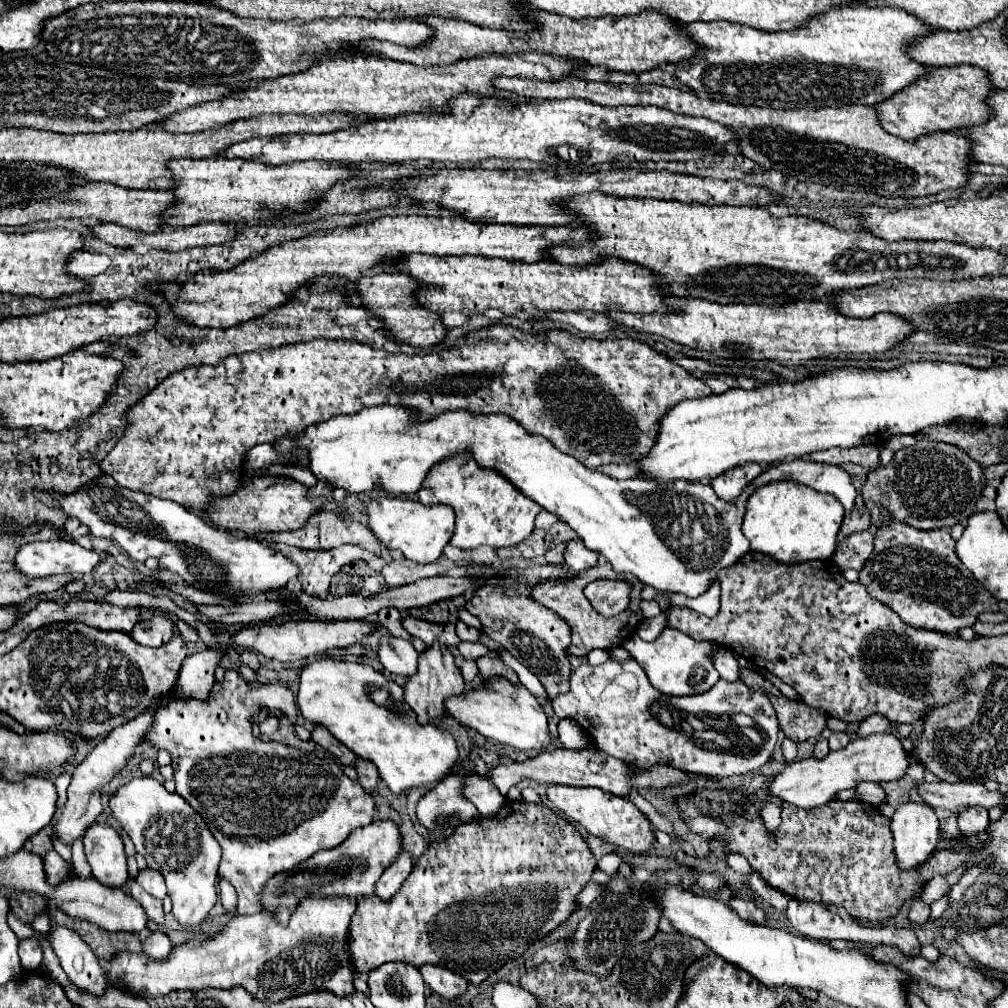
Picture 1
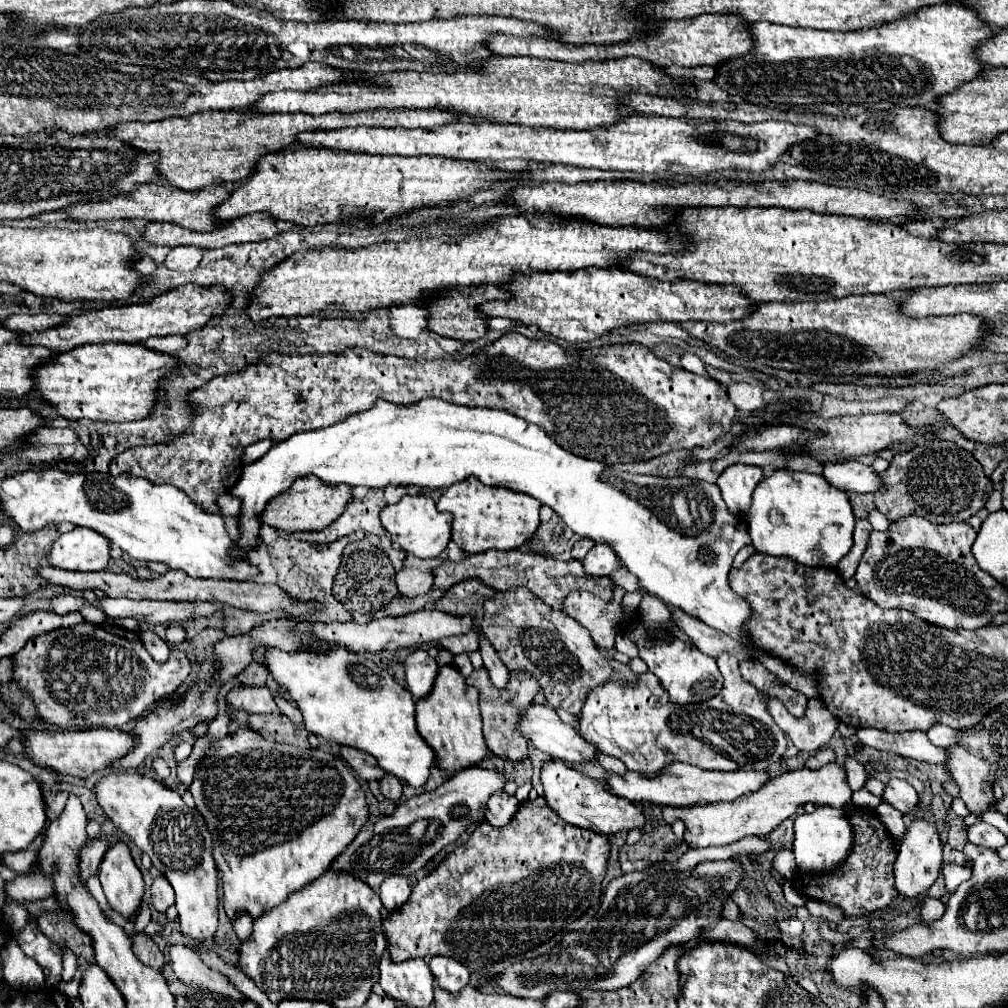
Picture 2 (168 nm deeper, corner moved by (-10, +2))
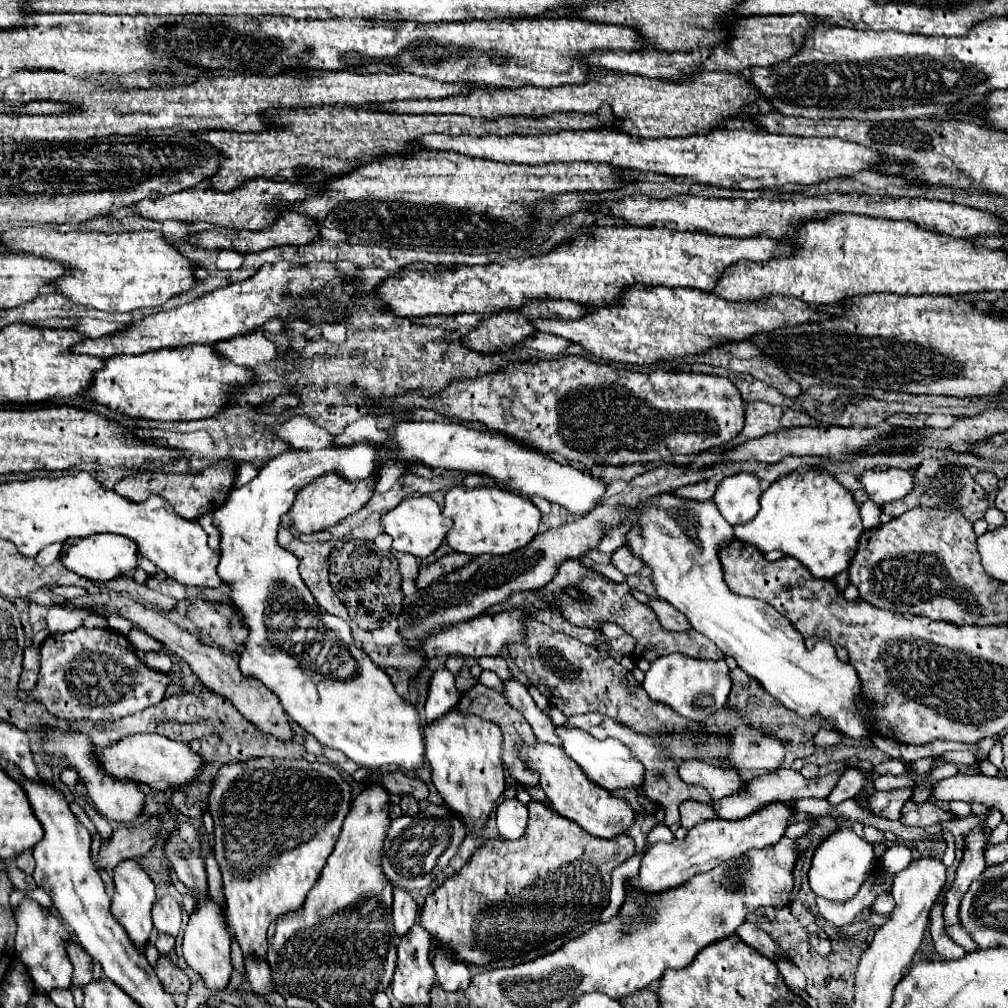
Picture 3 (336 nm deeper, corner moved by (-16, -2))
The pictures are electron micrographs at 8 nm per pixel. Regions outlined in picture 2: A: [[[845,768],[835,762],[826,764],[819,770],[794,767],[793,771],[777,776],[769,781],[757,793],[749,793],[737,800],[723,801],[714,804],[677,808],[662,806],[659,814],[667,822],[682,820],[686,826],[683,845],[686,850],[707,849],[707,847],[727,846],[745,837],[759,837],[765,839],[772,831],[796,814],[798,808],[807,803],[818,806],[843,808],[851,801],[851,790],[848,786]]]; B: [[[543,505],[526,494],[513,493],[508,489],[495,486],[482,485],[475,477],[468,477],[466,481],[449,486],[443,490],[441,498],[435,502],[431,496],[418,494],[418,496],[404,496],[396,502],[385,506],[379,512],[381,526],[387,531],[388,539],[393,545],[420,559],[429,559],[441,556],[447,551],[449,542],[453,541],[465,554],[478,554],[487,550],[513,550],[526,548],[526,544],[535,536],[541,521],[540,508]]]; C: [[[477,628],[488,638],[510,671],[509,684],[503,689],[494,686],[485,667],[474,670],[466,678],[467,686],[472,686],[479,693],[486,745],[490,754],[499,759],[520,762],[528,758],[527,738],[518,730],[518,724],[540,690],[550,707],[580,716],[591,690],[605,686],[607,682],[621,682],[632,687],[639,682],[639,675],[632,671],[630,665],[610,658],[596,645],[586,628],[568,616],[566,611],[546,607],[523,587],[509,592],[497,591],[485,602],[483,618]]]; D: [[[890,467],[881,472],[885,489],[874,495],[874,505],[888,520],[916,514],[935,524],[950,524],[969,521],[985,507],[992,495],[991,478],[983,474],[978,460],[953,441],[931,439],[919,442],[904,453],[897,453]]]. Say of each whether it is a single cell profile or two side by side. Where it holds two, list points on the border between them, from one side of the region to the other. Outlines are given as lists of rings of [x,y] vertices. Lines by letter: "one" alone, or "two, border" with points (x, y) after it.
A: one
B: two, border (437, 502), (436, 508), (438, 510), (447, 511), (452, 516), (450, 526), (451, 540)
C: two, border (510, 671), (515, 670), (529, 674), (537, 682), (539, 690)
D: one

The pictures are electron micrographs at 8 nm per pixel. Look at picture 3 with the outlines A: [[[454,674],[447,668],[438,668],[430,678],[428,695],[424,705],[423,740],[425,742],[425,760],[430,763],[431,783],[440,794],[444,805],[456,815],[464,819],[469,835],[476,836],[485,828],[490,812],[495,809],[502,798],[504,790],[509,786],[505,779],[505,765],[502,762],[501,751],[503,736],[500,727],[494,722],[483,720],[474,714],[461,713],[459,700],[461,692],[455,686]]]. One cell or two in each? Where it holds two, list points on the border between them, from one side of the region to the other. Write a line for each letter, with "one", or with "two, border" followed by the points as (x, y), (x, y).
A: two, border (458, 705), (437, 720), (425, 722)

